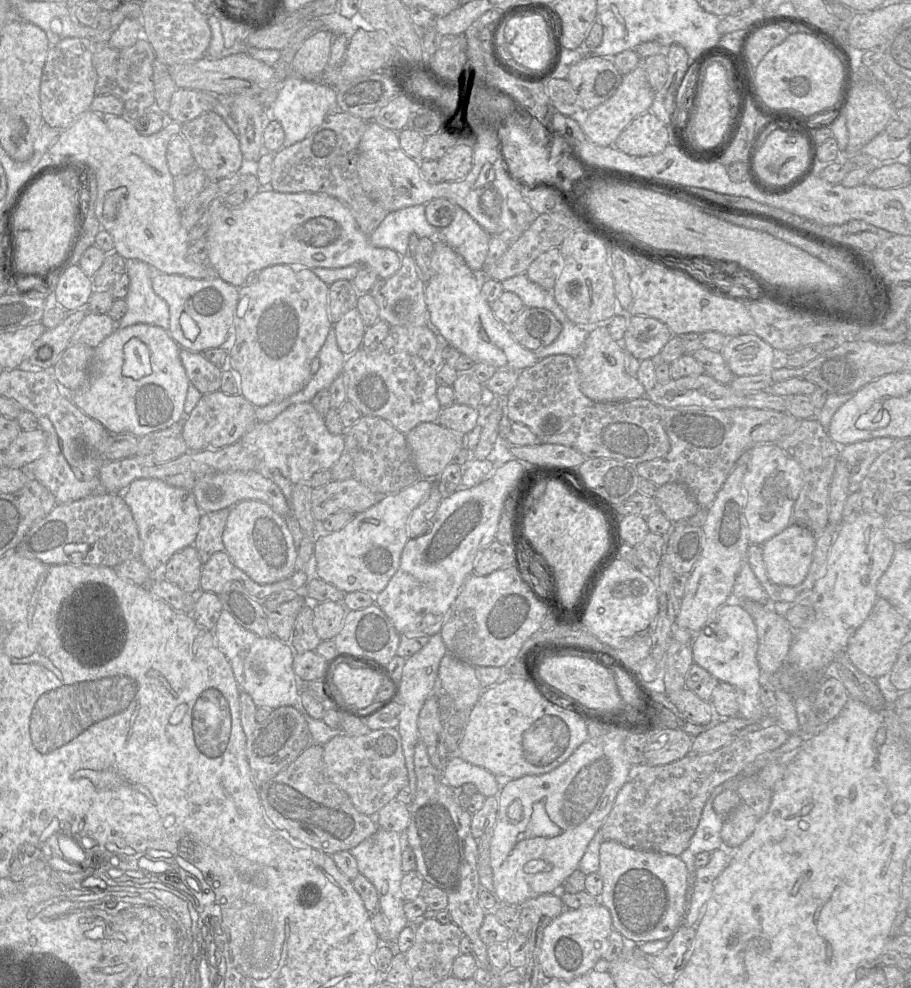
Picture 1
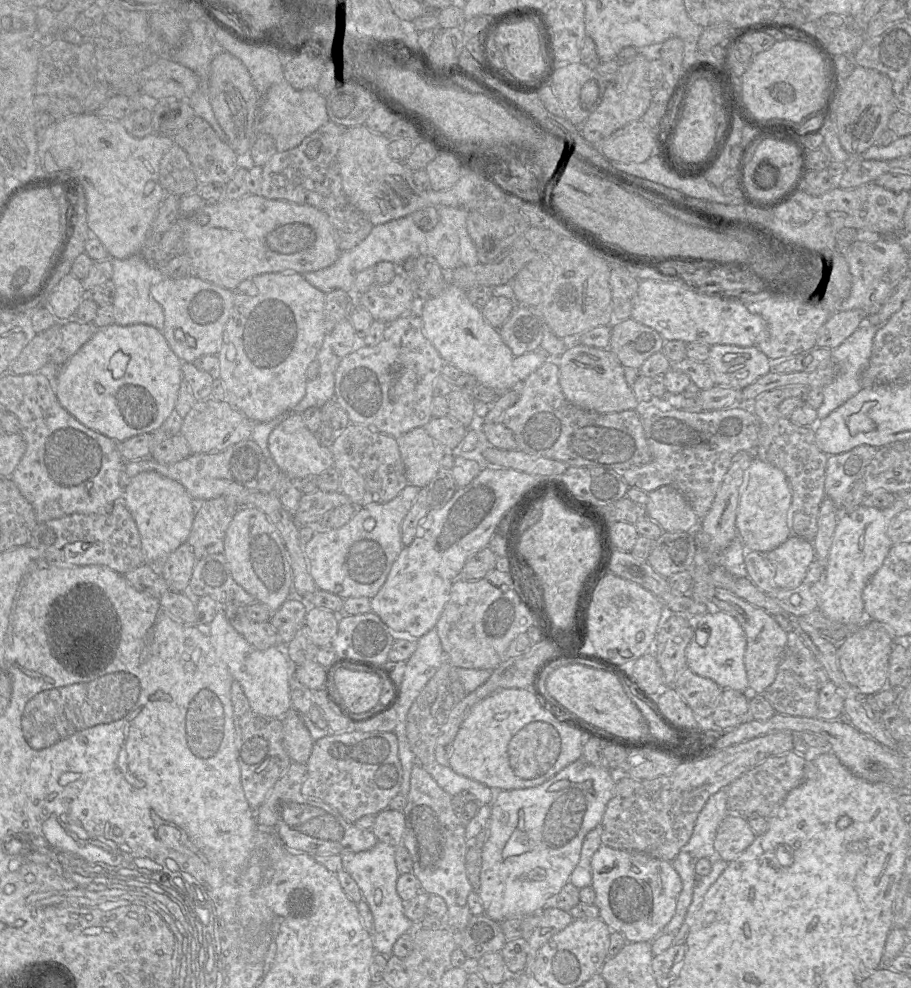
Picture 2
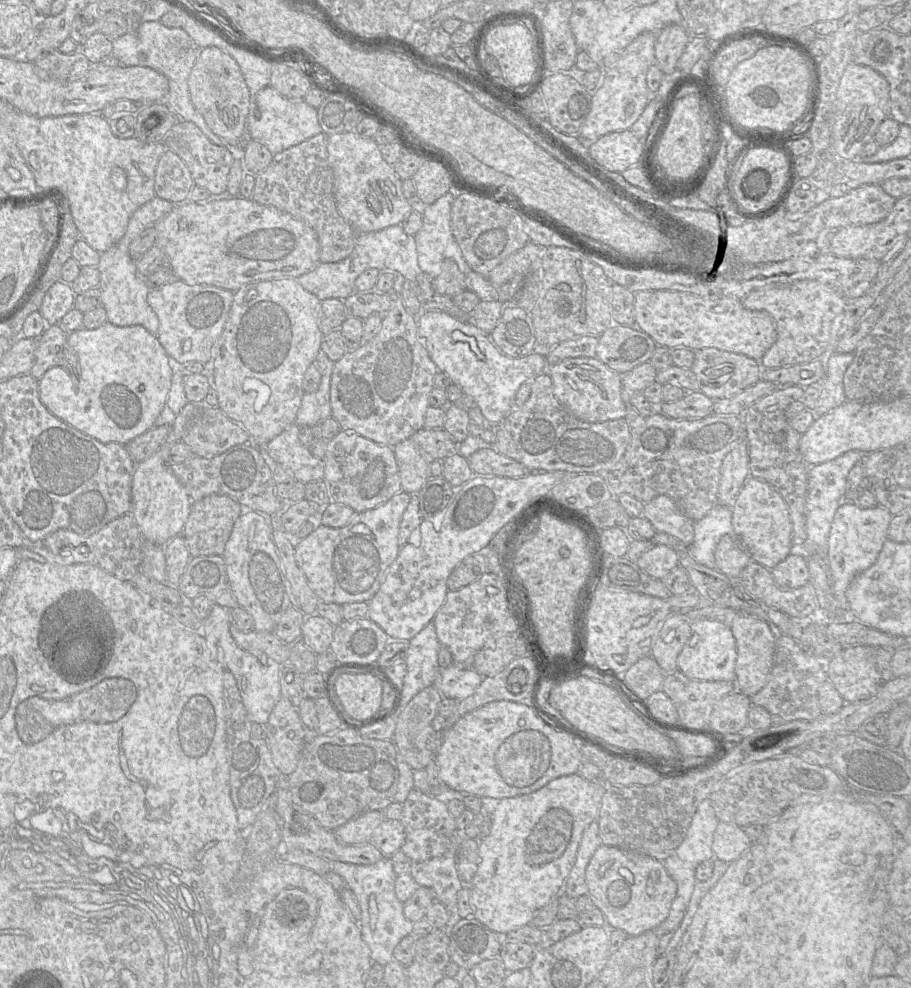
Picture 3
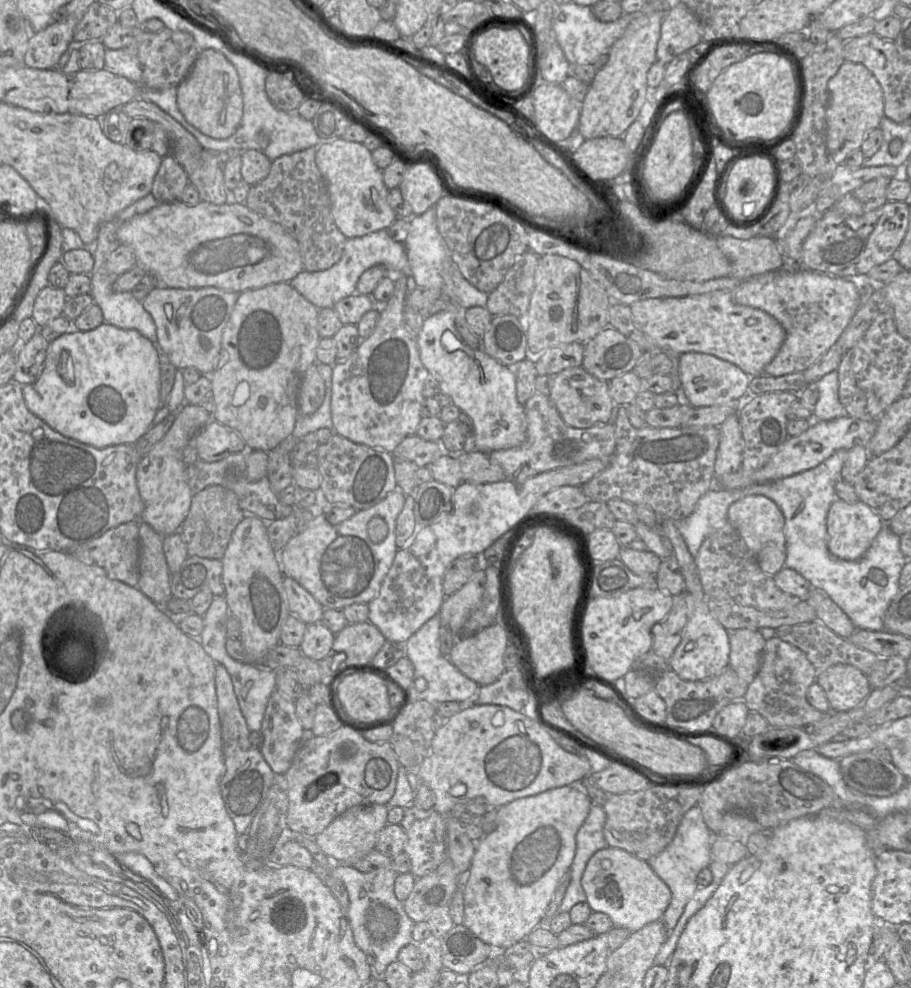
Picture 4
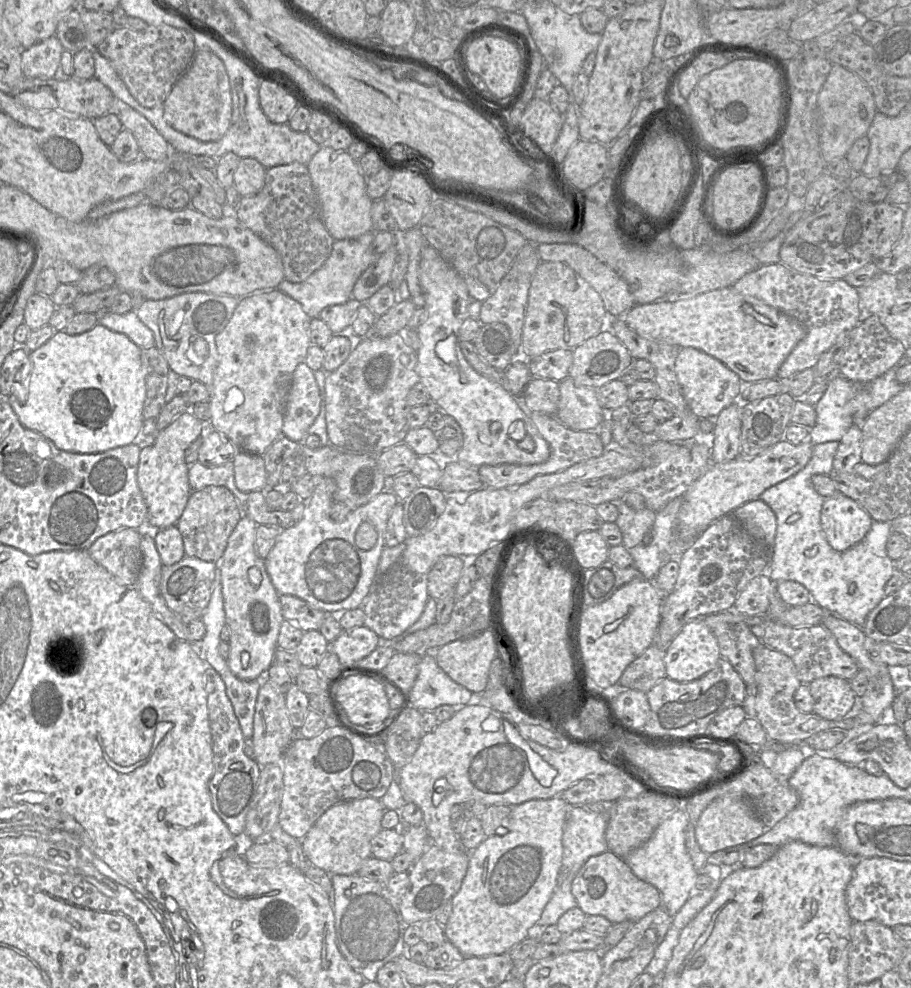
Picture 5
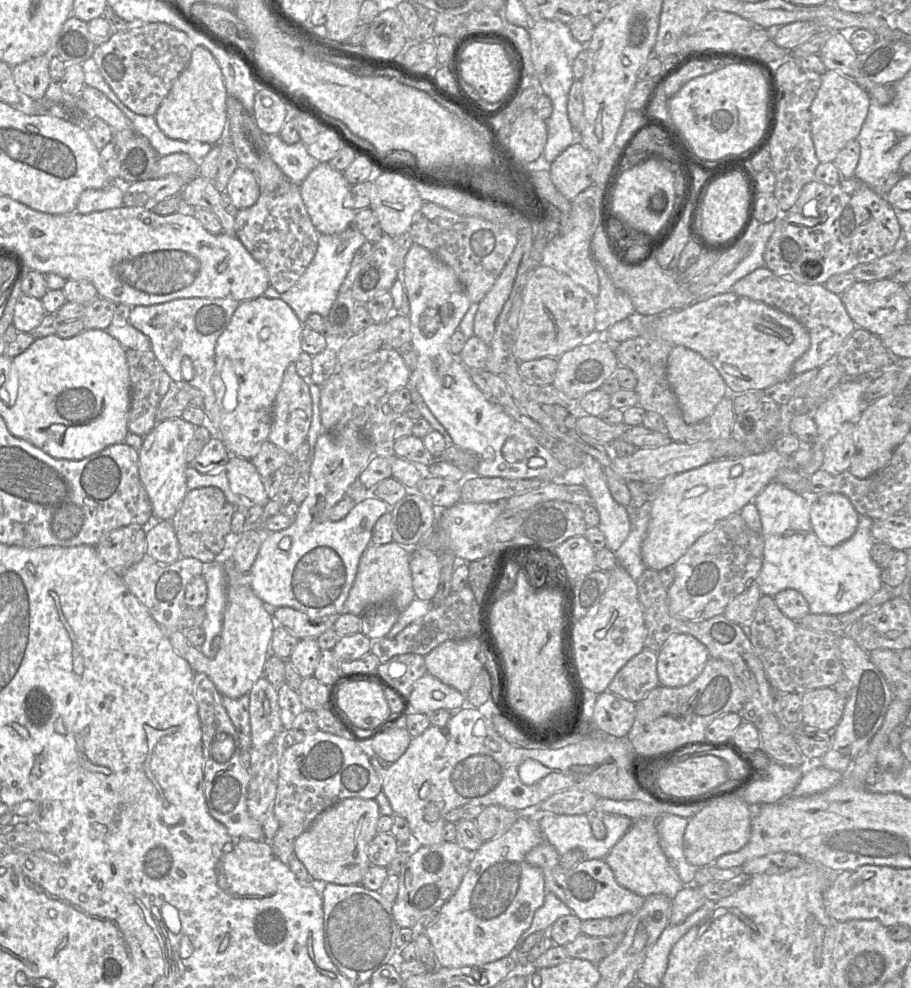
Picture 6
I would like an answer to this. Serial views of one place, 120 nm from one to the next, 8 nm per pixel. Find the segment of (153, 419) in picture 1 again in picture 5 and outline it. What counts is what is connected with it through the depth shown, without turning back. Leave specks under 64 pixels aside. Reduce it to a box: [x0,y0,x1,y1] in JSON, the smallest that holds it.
[8,323,146,454]

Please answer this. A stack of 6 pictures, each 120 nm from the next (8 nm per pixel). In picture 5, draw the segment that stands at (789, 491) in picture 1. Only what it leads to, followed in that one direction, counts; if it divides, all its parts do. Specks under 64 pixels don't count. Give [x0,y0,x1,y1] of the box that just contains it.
[733,500,777,554]

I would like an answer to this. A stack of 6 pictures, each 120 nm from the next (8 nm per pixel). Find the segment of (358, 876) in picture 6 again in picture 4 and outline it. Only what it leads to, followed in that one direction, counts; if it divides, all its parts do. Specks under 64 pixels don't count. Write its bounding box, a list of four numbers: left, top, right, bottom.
[314,804,388,866]

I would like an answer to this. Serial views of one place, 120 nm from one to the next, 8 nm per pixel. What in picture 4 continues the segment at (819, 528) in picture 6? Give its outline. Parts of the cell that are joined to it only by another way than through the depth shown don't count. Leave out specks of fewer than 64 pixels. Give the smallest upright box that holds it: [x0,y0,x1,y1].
[827,499,884,560]

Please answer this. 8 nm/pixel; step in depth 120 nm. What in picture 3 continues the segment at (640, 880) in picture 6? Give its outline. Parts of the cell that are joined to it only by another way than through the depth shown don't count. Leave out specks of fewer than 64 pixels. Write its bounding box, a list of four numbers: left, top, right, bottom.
[653,798,719,938]

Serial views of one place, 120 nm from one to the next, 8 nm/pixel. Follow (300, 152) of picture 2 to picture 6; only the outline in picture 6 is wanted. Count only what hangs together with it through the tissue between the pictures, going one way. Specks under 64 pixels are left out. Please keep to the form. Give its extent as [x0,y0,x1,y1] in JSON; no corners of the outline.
[234,179,320,293]

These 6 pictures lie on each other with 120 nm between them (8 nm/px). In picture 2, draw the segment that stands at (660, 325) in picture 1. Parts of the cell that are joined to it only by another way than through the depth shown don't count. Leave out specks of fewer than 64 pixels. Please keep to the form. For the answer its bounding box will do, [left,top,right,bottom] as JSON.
[608,317,665,369]

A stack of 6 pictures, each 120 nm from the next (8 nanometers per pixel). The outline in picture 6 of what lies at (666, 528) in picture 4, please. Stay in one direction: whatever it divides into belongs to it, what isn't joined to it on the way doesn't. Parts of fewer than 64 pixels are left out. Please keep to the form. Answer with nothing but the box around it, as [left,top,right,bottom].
[657,634,710,687]

